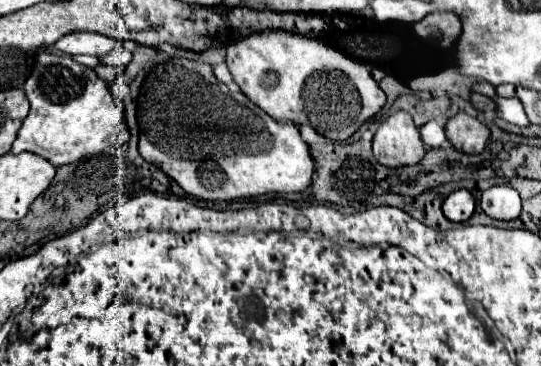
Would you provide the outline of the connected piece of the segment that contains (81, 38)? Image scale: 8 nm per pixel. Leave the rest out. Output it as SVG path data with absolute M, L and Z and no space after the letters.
M75 31L75 33L67 33L63 35L55 47L67 55L77 55L77 53L83 53L83 55L95 55L95 57L101 57L101 55L107 55L113 47L115 47L115 39L113 37L105 37L105 35L99 35L99 33L85 33L85 31Z

